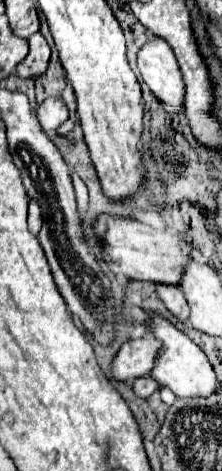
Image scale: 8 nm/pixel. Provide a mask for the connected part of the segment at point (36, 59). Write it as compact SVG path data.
M35 32L29 38L29 54L27 54L27 58L17 66L17 74L23 76L23 78L43 74L47 70L49 56L51 56L49 44L45 42L45 38L43 38L41 32Z

